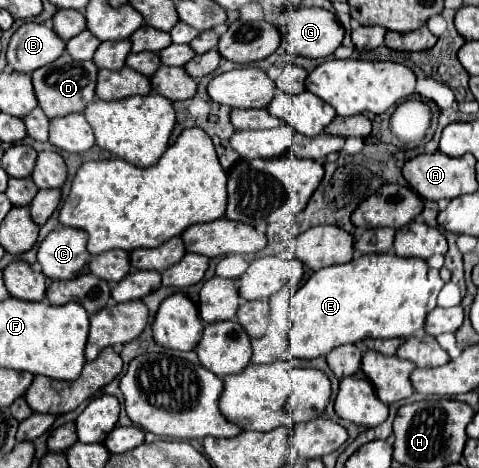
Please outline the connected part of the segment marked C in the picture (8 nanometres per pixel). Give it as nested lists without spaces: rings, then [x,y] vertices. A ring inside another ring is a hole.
[[[63,226],[49,232],[37,250],[37,262],[41,264],[43,274],[51,280],[75,278],[77,272],[81,272],[91,258],[85,244],[85,230]]]

